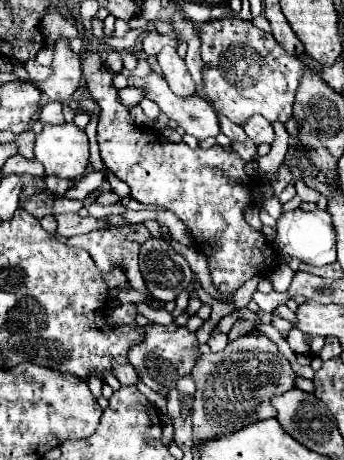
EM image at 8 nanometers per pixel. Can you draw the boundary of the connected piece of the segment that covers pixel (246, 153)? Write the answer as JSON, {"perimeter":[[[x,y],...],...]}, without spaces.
{"perimeter":[[[246,140],[244,144],[240,144],[240,142],[234,142],[232,144],[234,146],[234,150],[236,150],[236,154],[244,160],[244,162],[250,162],[250,160],[258,160],[256,156],[256,146],[252,146],[252,140]]]}

